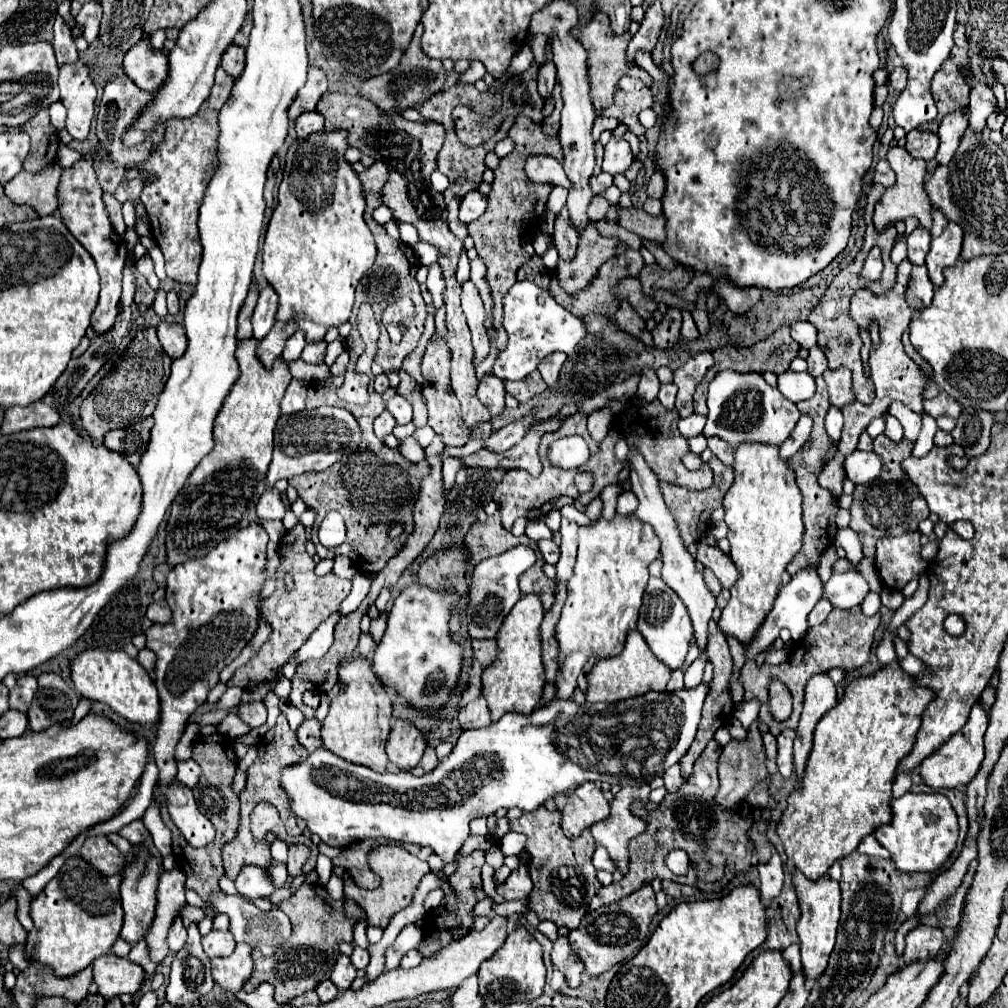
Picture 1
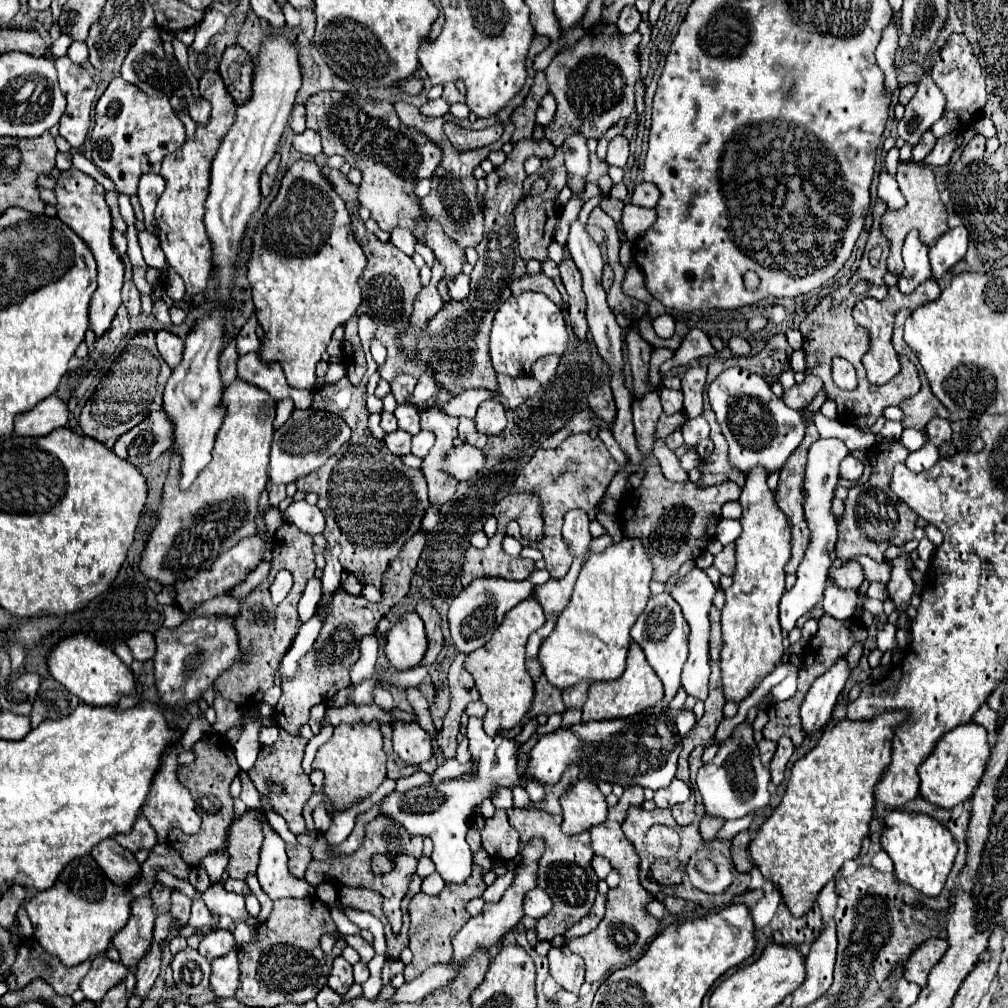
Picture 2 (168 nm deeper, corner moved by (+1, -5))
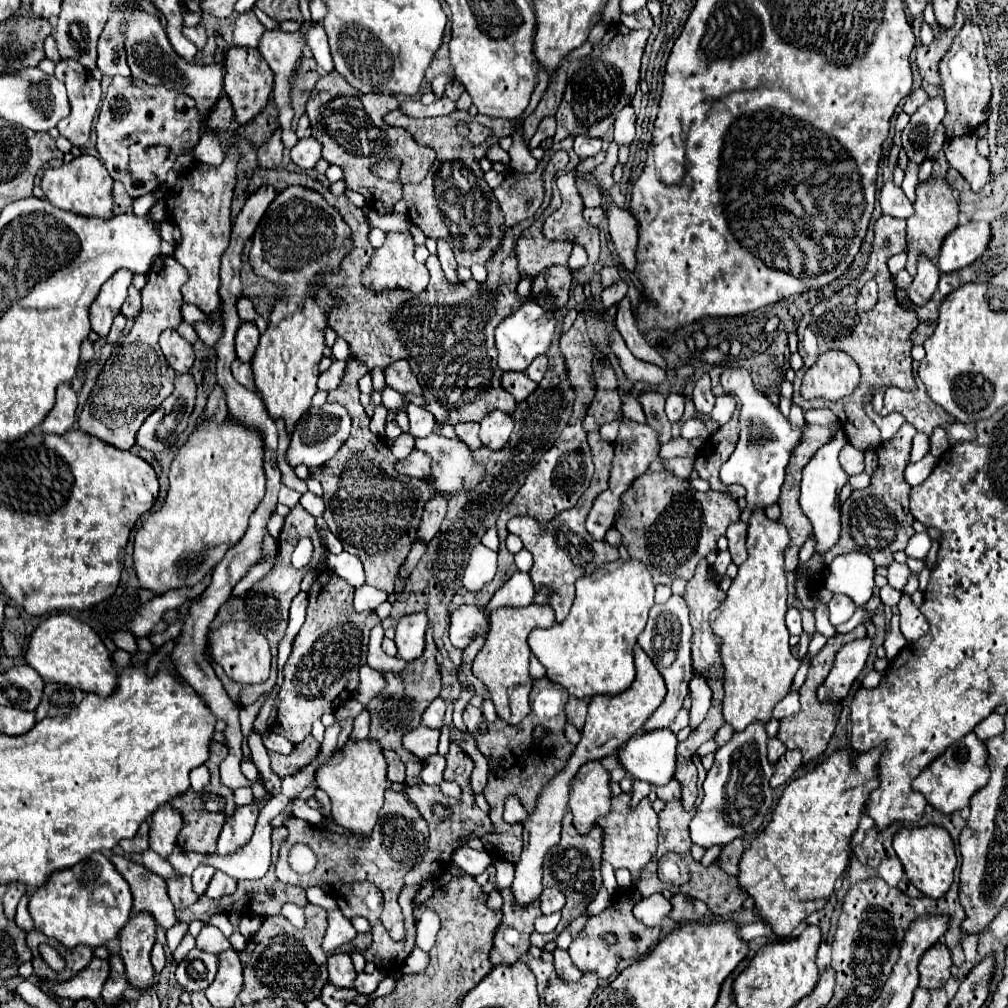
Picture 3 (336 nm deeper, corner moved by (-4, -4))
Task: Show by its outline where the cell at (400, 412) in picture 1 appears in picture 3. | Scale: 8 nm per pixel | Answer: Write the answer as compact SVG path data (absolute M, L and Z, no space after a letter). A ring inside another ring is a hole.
M408 405L406 413L408 413L408 419L410 419L410 435L426 437L426 435L430 435L434 431L434 417L424 407Z

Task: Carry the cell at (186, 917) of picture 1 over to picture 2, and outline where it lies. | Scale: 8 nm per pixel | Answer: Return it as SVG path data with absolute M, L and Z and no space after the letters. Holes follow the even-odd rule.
M173 890L171 892L171 914L173 918L181 920L181 922L187 922L189 920L189 910L191 910L191 900L187 896L183 896L179 890Z

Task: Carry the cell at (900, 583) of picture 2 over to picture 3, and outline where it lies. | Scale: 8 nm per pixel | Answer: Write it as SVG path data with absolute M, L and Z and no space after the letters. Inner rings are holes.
M902 593L902 599L898 603L898 611L900 611L900 629L902 629L902 635L908 643L920 639L928 631L928 621L920 613L920 609L912 603L910 595Z

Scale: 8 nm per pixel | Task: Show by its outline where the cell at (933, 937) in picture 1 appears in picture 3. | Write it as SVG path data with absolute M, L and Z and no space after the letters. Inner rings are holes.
M938 941L934 943L920 959L918 971L920 971L920 987L926 989L940 989L946 979L950 977L950 967L952 967L952 959L950 959L950 951L948 947Z

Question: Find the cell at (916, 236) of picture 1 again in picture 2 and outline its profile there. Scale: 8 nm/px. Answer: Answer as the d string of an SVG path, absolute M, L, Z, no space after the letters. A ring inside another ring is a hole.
M909 232L903 244L903 262L905 262L905 272L899 278L897 286L903 294L911 294L921 282L931 278L931 266L927 258L929 248L919 240L919 234Z

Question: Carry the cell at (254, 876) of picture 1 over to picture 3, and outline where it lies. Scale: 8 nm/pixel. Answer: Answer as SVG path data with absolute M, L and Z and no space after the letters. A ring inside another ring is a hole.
M216 871L214 877L212 877L212 881L210 881L210 885L208 885L210 889L208 889L206 897L210 897L210 899L222 899L224 895L234 893L234 891L236 891L236 885L238 885L236 879L228 877L228 875L222 873L222 871Z

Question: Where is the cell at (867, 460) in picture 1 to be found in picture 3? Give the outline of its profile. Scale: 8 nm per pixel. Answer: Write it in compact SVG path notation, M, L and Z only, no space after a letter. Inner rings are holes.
M852 445L840 451L840 465L848 475L858 475L864 471L864 453Z

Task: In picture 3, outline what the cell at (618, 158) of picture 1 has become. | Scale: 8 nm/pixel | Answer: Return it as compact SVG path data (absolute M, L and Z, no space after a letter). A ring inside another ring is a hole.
M628 105L614 121L614 143L616 145L630 145L634 141L634 109Z

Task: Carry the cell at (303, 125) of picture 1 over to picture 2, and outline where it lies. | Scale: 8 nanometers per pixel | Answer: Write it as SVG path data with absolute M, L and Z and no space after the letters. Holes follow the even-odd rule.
M305 130L301 134L295 134L293 148L303 156L315 158L321 154L321 136L315 130Z

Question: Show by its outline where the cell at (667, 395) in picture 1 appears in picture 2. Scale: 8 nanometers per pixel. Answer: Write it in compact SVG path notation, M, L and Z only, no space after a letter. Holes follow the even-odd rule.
M661 388L659 396L661 396L661 406L663 406L665 414L675 414L675 412L683 410L683 392Z

